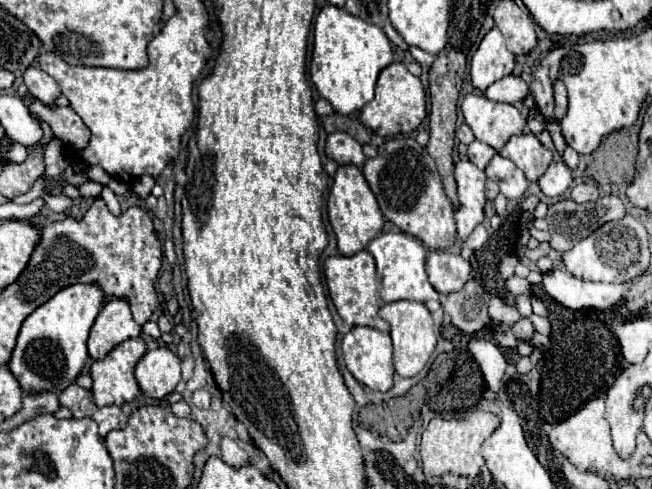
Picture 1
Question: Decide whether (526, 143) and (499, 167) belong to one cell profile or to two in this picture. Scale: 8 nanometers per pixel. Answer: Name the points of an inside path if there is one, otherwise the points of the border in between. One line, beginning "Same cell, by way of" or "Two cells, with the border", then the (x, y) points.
Two cells, with the border (499, 151), (504, 158), (510, 159), (524, 172), (524, 176), (526, 176), (531, 185)

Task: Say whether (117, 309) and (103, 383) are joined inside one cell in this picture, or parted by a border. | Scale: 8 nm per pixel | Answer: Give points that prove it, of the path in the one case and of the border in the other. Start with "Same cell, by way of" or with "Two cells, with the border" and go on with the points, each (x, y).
Two cells, with the border (90, 362), (103, 360), (116, 346), (118, 346), (118, 344), (121, 344), (122, 342), (129, 340), (130, 338), (140, 337)

